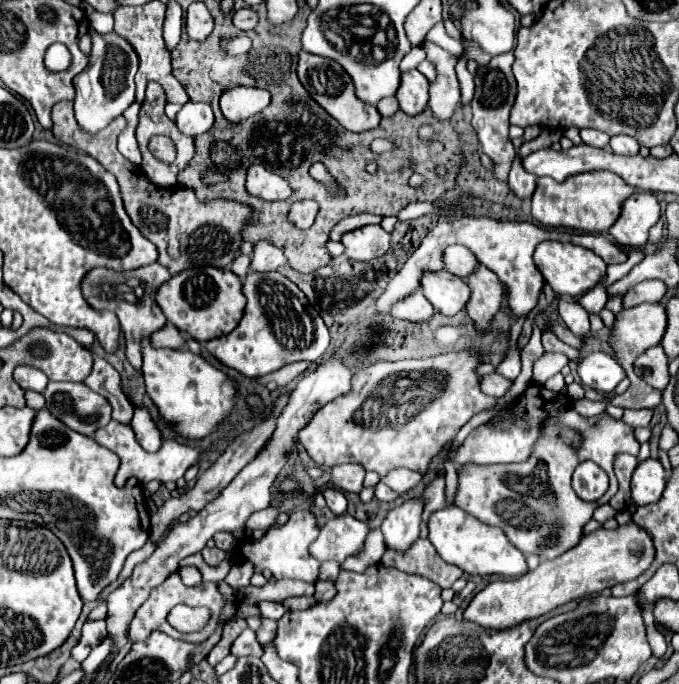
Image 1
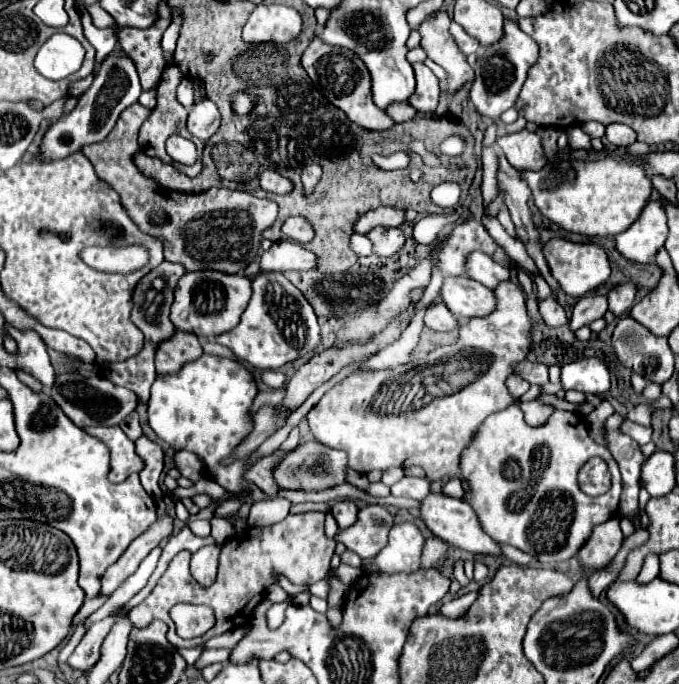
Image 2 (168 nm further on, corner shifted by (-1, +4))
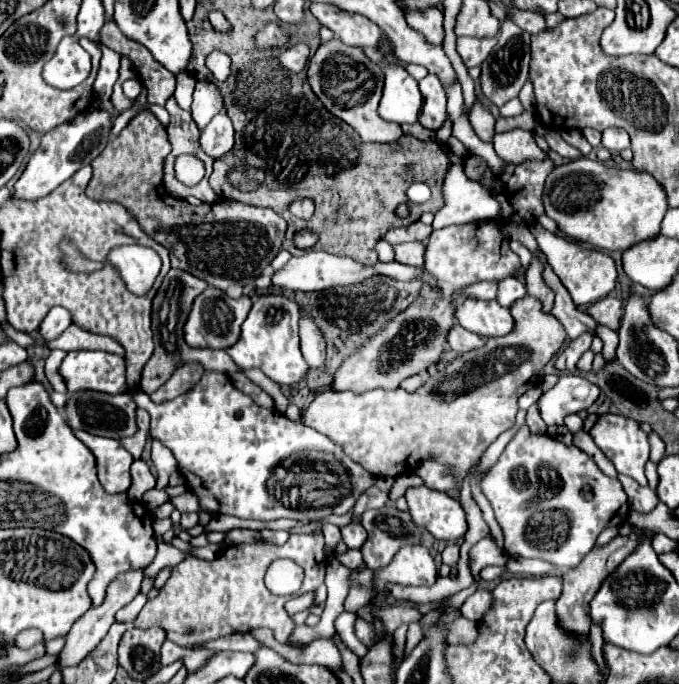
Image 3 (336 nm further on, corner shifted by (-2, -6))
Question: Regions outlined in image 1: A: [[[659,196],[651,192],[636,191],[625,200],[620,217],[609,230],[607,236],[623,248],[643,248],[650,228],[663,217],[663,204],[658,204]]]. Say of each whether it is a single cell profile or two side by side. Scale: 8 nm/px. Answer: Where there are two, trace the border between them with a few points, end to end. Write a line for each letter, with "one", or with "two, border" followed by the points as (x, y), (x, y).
A: one

